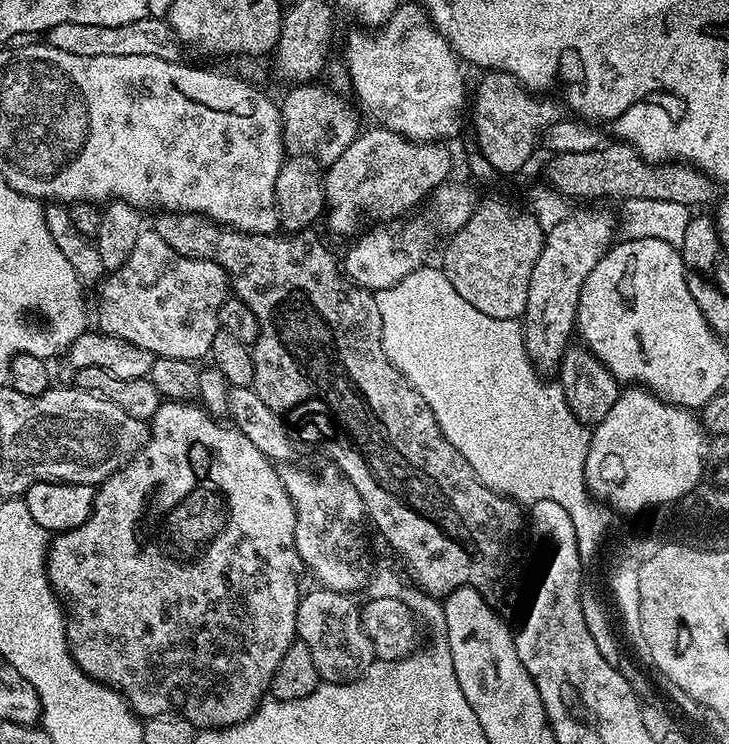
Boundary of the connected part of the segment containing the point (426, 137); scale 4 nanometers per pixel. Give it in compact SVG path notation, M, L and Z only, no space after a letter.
M401 2L394 10L394 14L385 24L379 25L372 30L356 30L360 32L352 32L348 36L348 45L344 48L344 56L348 59L348 74L352 78L352 86L356 90L355 99L360 99L359 107L365 113L369 112L373 116L373 121L379 122L383 127L394 130L398 134L402 134L408 140L417 142L448 142L451 136L456 136L460 132L460 127L466 124L466 100L464 104L464 76L460 73L461 65L458 63L458 57L448 44L448 39L441 34L440 31L432 25L432 19L428 17L428 11L423 8L418 2Z

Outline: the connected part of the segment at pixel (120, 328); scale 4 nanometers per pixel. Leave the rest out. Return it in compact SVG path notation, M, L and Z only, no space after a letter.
M142 230L130 258L99 285L98 291L104 303L105 329L111 335L150 350L153 357L200 362L211 353L214 334L221 331L220 308L230 285L222 266L186 258L170 250L156 232Z

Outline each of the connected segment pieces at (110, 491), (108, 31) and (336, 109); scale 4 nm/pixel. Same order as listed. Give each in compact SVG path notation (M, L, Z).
M164 400L160 403L158 410L151 418L148 440L141 446L139 454L128 464L125 464L120 471L115 472L109 480L104 481L102 490L97 491L96 501L92 507L90 518L86 518L86 522L82 522L82 526L78 526L74 530L58 532L51 537L48 545L48 581L55 588L57 596L60 597L65 609L68 611L66 619L68 621L68 649L70 650L70 654L77 666L91 680L97 680L100 684L106 684L110 688L115 688L128 701L128 705L133 708L137 716L147 718L154 714L179 712L191 724L197 726L223 726L226 728L240 724L243 720L249 720L256 713L256 709L260 707L266 693L271 689L272 679L282 662L282 658L286 655L286 650L290 650L290 646L297 643L296 619L298 618L298 606L300 605L302 595L302 587L300 588L302 563L298 550L295 549L296 510L295 506L292 505L289 494L287 494L287 487L284 485L284 476L281 473L276 473L276 468L277 465L264 456L262 450L258 450L258 446L254 446L254 442L250 442L250 438L246 438L245 435L240 434L239 428L225 422L223 419L211 416L199 403L185 402L183 400Z
M147 18L120 26L94 26L66 22L54 26L46 33L46 42L54 50L66 50L66 54L82 54L86 58L98 58L102 54L146 54L150 58L179 61L182 45L174 30L164 18Z
M320 82L297 83L288 89L290 90L285 94L284 100L279 101L280 120L284 124L285 153L292 158L311 158L324 166L338 162L338 158L342 158L342 154L346 154L346 146L350 146L350 142L354 142L354 138L362 131L361 113L354 107L353 101L351 99L349 99L350 101L343 100L338 93L323 88Z

